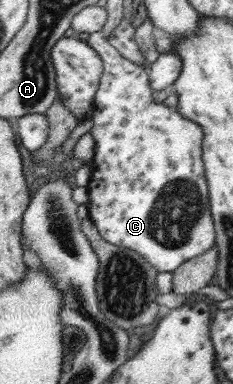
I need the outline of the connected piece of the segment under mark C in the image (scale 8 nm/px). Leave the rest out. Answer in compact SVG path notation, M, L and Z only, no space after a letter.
M99 31L89 35L88 43L100 53L104 60L105 70L101 79L99 90L96 94L95 108L93 112L93 126L90 129L97 141L96 155L91 166L91 181L87 185L89 200L87 203L89 215L101 232L105 241L111 242L119 247L127 247L137 251L145 257L150 264L153 264L159 273L174 273L189 260L205 254L211 247L216 245L216 225L212 216L212 208L209 202L208 172L205 171L203 156L203 140L205 131L201 125L186 117L177 107L169 107L167 104L155 102L153 98L152 80L149 79L149 69L145 66L135 64L128 57L125 57L117 50L110 40L105 38L105 33Z

